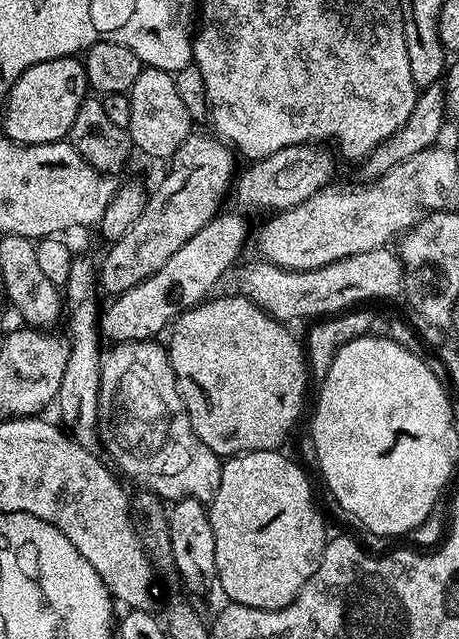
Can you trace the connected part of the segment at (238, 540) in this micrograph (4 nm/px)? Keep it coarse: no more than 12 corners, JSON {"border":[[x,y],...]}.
{"border":[[282,451],[223,460],[217,584],[277,610],[329,531]]}

